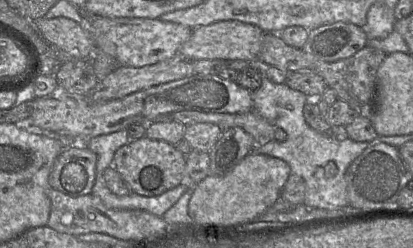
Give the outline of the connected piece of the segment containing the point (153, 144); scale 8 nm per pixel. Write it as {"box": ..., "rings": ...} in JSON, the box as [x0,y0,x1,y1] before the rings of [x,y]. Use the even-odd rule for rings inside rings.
{"box":[112,136,185,196],"rings":[[[144,136],[139,139],[130,139],[128,143],[117,149],[112,165],[130,187],[132,193],[156,196],[184,182],[185,157],[173,144]]]}

